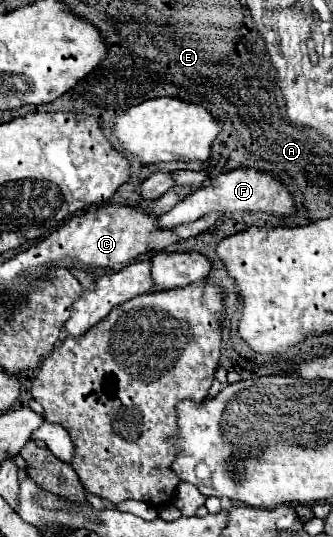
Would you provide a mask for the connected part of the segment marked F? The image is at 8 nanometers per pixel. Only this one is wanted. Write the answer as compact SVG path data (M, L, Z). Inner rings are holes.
M237 168L231 172L223 172L219 174L213 184L203 186L199 190L195 190L193 194L185 196L183 200L179 200L173 210L161 214L159 226L161 228L175 228L179 224L185 222L195 222L197 218L203 218L211 212L267 212L267 214L275 214L275 216L289 216L293 214L293 200L291 194L269 174L257 172L255 168Z

